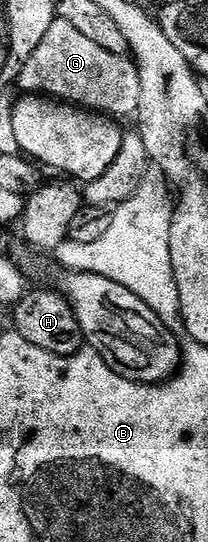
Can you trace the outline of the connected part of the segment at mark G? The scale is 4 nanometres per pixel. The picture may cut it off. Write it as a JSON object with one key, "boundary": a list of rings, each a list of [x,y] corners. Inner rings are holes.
{"boundary":[[[59,17],[46,29],[46,37],[38,41],[38,49],[30,53],[30,61],[20,71],[19,90],[24,93],[35,93],[51,97],[90,111],[99,111],[109,117],[120,115],[135,116],[140,110],[140,68],[128,55],[106,53],[94,41],[89,41],[83,33],[78,33],[70,21],[62,21]]]}

